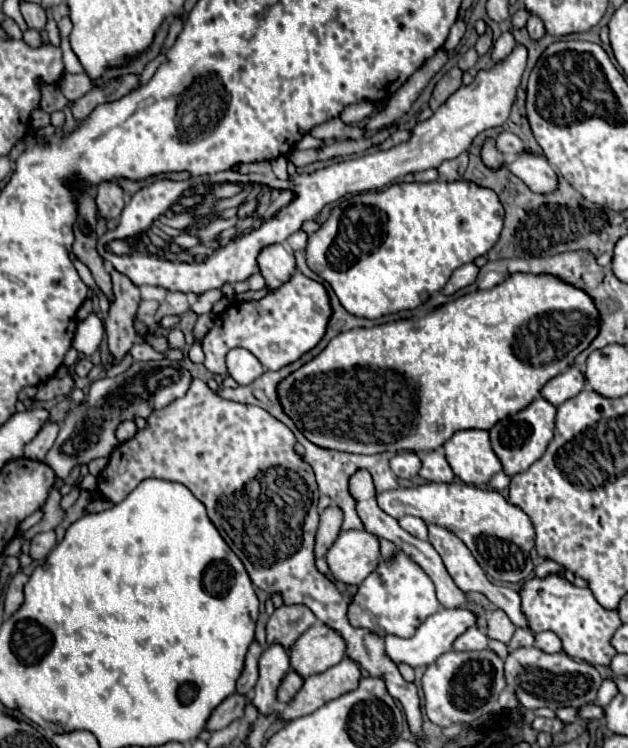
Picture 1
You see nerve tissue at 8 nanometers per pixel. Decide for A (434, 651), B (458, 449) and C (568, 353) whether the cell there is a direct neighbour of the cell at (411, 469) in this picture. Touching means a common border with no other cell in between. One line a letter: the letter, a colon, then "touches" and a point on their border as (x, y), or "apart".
A: apart
B: apart
C: touches (407, 450)

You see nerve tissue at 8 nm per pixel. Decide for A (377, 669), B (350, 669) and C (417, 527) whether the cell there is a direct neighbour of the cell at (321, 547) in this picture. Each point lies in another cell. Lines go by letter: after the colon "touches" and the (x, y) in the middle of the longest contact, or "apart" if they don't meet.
A: touches (315, 535)
B: apart
C: apart

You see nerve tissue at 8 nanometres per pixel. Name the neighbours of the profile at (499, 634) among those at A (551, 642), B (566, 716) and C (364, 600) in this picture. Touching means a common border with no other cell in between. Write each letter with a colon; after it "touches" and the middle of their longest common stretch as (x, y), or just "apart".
A: apart
B: apart
C: apart

